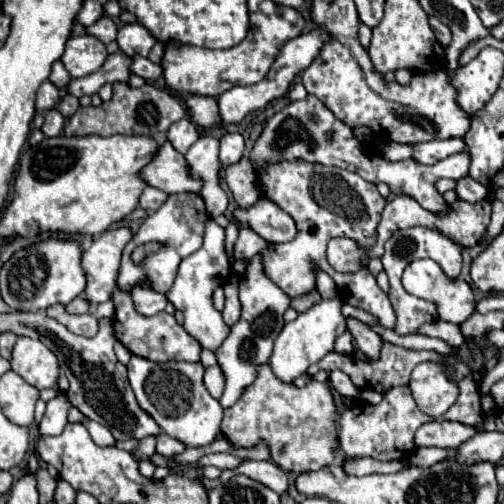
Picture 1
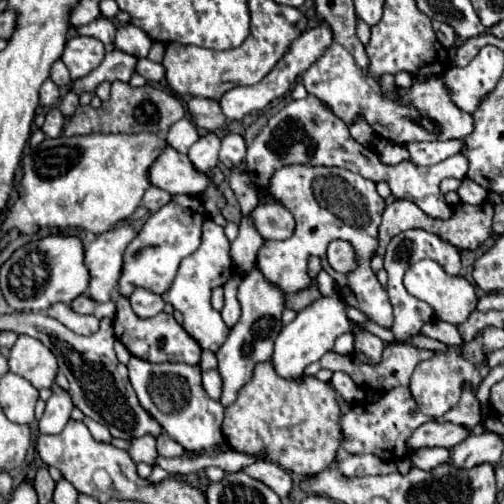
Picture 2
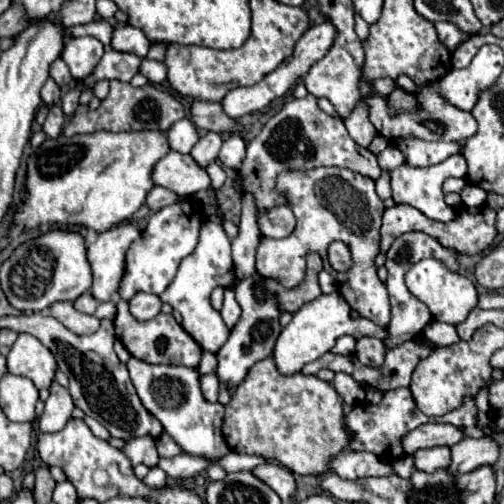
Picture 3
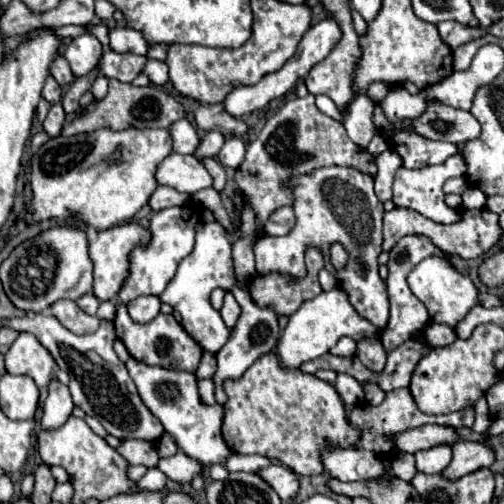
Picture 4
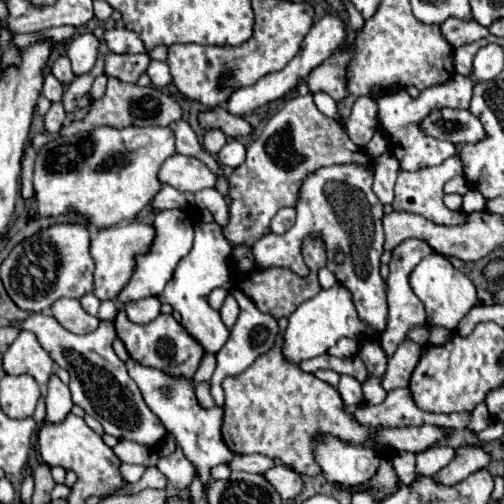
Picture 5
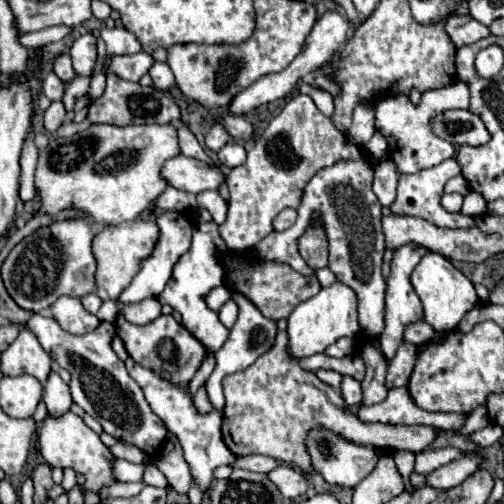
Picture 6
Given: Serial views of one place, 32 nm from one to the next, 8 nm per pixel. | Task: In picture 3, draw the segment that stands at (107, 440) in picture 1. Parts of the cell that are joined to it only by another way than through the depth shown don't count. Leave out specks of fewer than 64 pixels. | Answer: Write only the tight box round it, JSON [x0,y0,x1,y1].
[84,416,110,440]

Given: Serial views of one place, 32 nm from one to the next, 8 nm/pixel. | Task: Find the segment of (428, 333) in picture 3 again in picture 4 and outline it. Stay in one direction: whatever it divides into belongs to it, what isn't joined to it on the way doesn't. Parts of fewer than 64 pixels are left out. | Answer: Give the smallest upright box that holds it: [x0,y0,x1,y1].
[424,322,458,346]

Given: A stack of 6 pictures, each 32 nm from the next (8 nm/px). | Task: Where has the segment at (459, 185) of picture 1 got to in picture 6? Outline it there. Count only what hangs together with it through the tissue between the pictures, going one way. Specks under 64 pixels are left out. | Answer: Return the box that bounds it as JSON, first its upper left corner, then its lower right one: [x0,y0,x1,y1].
[462,192,486,216]

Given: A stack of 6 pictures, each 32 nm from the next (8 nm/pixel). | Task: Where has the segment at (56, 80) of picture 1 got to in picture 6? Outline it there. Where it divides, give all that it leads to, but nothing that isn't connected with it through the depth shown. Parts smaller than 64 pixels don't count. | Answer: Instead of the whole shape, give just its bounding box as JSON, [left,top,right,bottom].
[54,54,76,82]

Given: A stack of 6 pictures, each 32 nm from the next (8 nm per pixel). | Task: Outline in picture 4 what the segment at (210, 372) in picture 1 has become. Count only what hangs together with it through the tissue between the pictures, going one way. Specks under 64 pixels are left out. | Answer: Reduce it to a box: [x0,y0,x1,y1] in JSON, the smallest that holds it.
[198,378,216,404]

